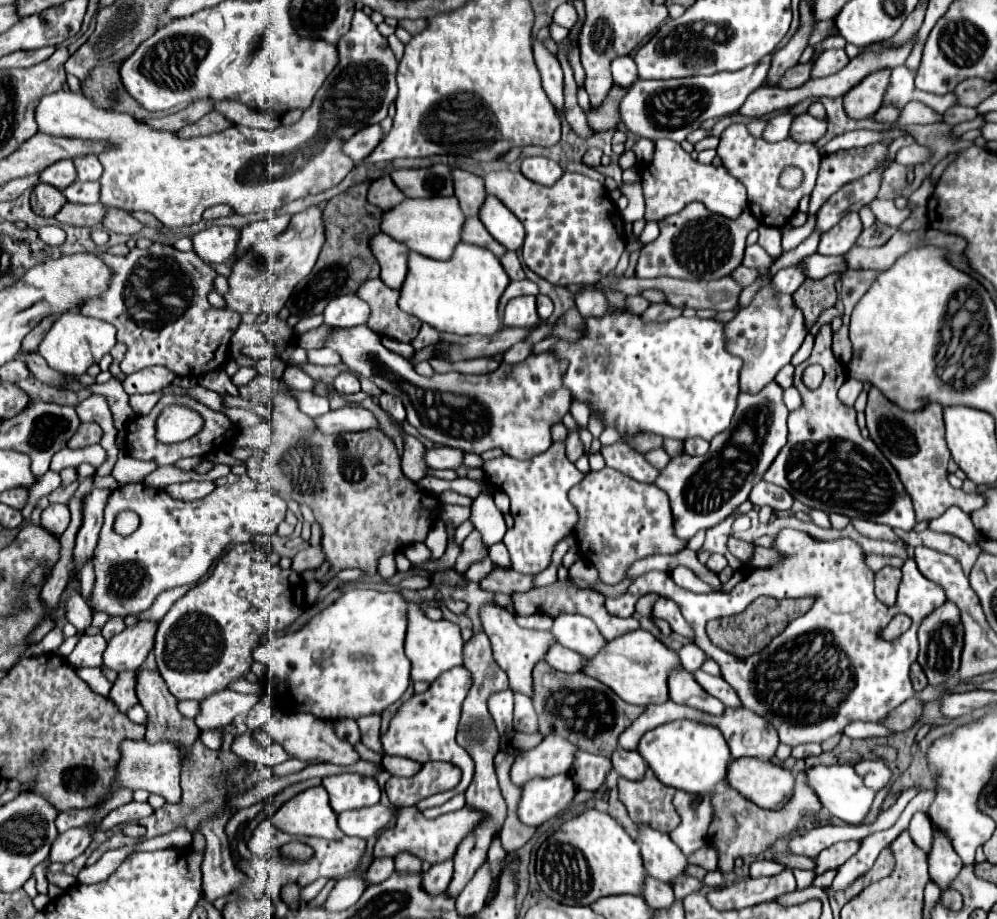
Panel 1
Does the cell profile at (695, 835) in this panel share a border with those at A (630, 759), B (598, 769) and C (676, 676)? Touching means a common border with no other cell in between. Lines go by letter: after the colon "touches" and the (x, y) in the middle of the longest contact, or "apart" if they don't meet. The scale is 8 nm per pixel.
A: apart
B: apart
C: apart

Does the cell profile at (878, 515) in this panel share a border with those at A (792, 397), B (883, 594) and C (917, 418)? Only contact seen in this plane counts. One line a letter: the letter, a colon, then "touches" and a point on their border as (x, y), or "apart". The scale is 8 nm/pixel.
A: touches (800, 395)
B: apart
C: touches (898, 476)

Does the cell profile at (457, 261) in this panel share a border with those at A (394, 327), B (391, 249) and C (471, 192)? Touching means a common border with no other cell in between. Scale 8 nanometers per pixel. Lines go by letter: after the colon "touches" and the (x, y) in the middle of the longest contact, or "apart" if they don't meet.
A: touches (405, 311)
B: touches (407, 271)
C: apart

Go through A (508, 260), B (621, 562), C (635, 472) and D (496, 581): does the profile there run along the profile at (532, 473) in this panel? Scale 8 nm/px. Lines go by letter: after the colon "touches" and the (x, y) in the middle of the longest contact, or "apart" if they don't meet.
A: apart
B: touches (572, 502)
C: apart
D: touches (521, 571)

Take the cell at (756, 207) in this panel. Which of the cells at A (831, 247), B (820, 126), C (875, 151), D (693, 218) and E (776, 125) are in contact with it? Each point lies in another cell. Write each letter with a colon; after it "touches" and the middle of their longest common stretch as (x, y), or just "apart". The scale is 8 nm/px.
A: apart
B: touches (801, 141)
C: touches (817, 174)
D: touches (753, 216)
E: touches (774, 141)

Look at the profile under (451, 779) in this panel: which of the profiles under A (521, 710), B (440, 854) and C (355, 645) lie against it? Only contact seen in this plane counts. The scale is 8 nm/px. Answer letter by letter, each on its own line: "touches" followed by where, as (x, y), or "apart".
A: apart
B: touches (406, 806)
C: apart

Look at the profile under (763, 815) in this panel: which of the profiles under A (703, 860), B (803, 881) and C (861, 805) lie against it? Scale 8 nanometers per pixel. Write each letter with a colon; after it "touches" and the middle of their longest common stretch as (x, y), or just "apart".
A: touches (718, 851)
B: apart
C: touches (815, 791)

